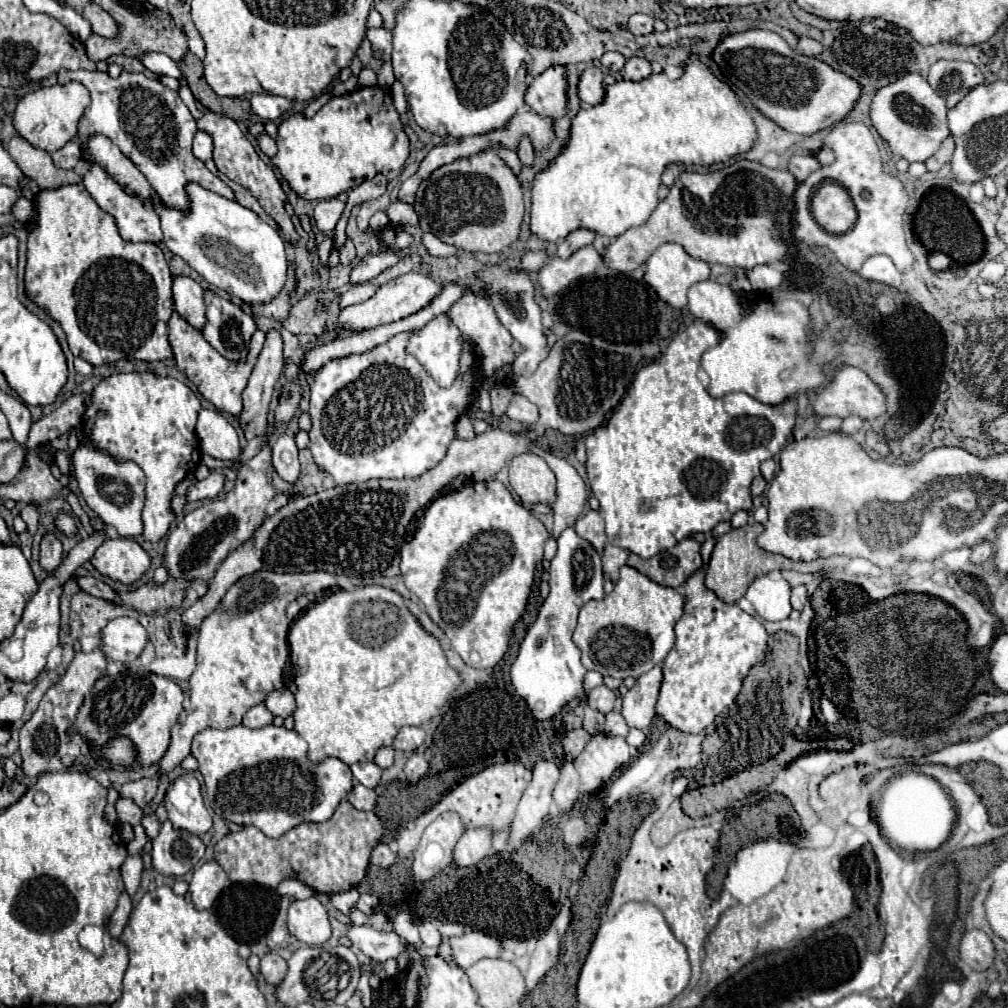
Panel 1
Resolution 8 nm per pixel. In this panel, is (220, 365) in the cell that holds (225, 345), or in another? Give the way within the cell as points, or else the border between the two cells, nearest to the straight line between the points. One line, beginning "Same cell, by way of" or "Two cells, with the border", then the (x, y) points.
Two cells, with the border (200, 330), (204, 339), (220, 355), (232, 361), (243, 361), (249, 351), (249, 342), (255, 333), (255, 328), (257, 328)

